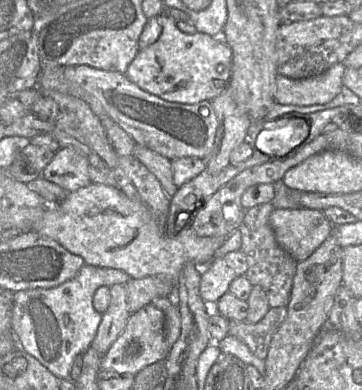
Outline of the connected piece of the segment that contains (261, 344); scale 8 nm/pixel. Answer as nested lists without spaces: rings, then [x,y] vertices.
[[[270,308],[268,313],[257,323],[229,320],[229,335],[245,343],[250,351],[260,359],[265,359],[274,334],[287,316],[287,308]]]

